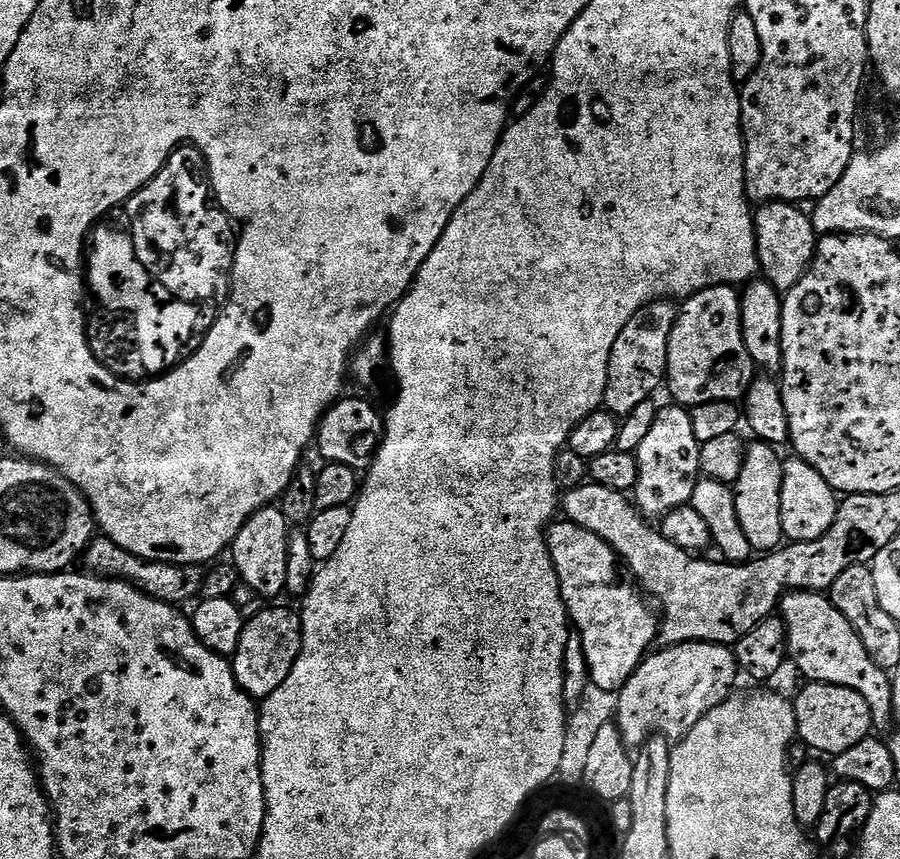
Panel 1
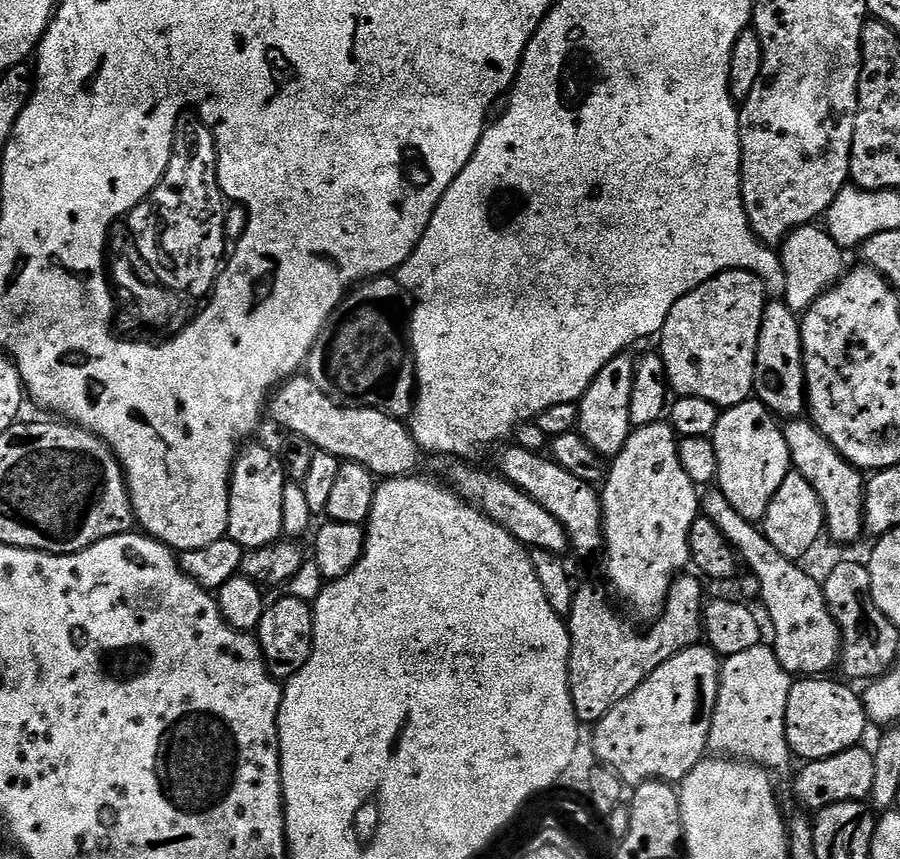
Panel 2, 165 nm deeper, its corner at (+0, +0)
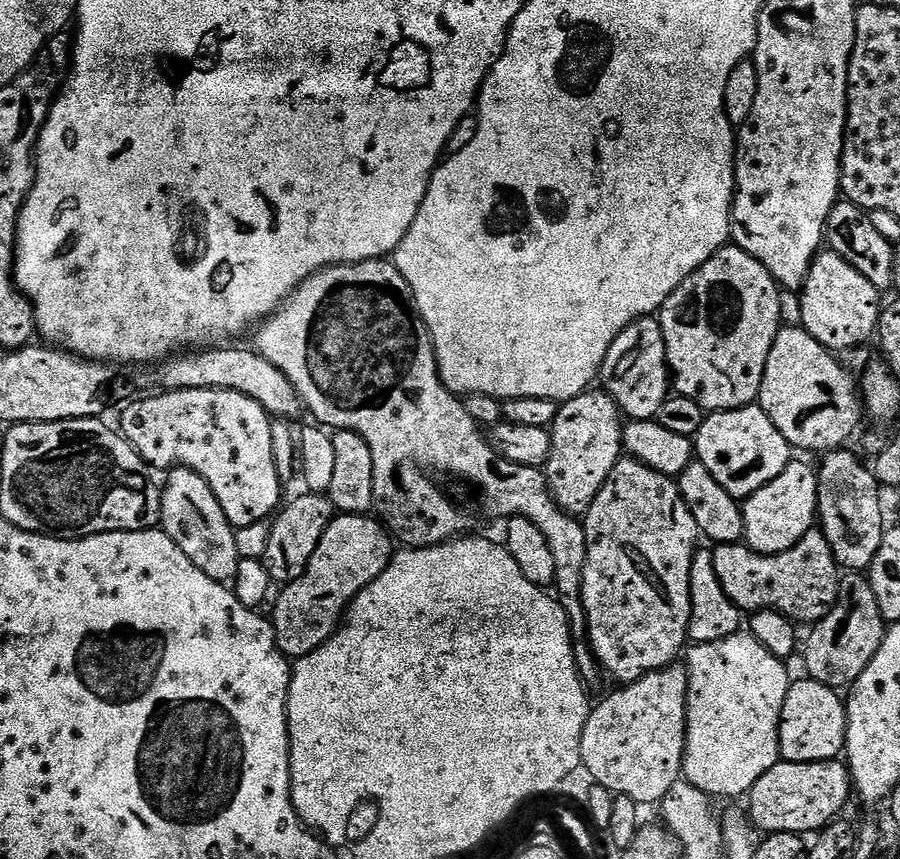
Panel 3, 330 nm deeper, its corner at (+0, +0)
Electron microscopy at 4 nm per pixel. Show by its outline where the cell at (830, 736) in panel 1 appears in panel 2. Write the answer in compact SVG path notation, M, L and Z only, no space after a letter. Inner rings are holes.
M800 678L793 683L790 690L790 698L786 702L786 738L788 745L792 748L793 757L801 761L821 760L830 758L834 754L842 754L842 750L857 747L864 736L864 731L870 728L870 721L864 701L859 691L855 692L847 683L839 684L832 678Z

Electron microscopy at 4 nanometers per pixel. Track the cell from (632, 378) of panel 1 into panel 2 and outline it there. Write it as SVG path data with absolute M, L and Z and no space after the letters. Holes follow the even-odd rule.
M621 354L606 366L590 382L586 394L578 402L580 418L578 431L581 440L594 449L599 456L611 458L619 454L622 446L626 446L628 435L634 427L630 418L630 394L634 394L634 374L636 373L636 360Z

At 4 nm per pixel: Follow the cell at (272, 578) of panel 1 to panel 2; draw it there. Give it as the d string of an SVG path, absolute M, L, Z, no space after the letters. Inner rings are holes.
M249 443L237 455L236 465L232 467L232 483L228 485L228 535L227 539L238 542L238 546L245 550L265 548L277 543L281 539L282 526L282 498L286 477L284 467L280 464L279 455L260 444Z

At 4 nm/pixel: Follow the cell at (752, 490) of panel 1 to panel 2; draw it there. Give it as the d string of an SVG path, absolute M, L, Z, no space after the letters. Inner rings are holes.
M749 398L732 408L725 408L710 437L714 454L718 454L718 490L742 514L753 522L763 521L766 510L778 494L778 486L793 471L790 450L781 421L768 411L761 400Z

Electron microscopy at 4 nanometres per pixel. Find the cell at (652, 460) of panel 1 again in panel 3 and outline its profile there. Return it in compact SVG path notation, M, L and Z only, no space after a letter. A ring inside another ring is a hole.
M622 458L610 470L610 478L598 490L598 494L592 499L587 512L582 517L584 533L586 534L586 566L582 574L582 586L580 587L580 602L584 606L584 624L588 628L588 640L592 652L596 655L596 660L600 663L601 669L608 672L614 679L620 680L621 685L633 684L636 680L641 680L646 674L657 672L659 668L667 668L677 663L676 655L683 653L688 640L688 623L690 622L690 566L696 557L698 545L696 539L701 539L700 528L694 522L694 514L686 506L686 502L680 493L680 485L671 476L658 474L650 466L646 466L638 460Z

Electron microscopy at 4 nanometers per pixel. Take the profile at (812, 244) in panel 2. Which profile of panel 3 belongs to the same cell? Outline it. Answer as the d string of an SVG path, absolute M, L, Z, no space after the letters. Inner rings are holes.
M831 250L817 252L808 271L804 287L800 289L802 302L802 327L824 348L833 354L841 354L847 348L856 348L877 335L882 307L881 289L870 282Z

